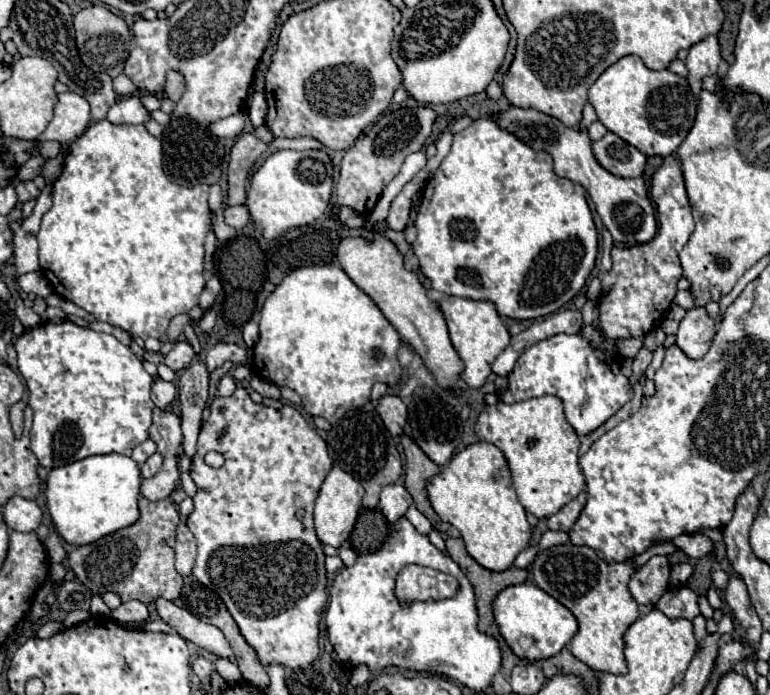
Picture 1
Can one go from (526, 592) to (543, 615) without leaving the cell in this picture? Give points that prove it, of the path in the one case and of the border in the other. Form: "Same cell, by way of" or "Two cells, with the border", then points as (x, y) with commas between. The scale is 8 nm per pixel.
Same cell, by way of (539, 609)

